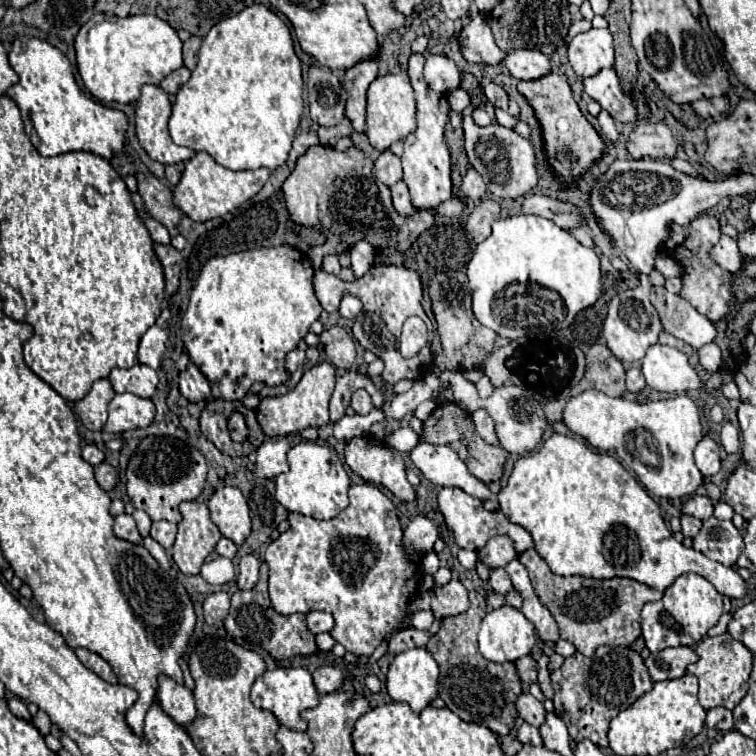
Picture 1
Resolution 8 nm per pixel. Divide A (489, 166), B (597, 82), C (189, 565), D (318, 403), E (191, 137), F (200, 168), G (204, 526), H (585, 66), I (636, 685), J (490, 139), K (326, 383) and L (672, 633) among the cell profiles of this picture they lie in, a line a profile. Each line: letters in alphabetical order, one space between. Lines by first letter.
A J
B
C G
D K
E
F
H
I
L

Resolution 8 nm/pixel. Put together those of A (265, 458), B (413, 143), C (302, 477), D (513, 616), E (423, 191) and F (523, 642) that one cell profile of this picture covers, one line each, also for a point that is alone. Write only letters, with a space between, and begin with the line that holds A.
A
B E
C
D F

